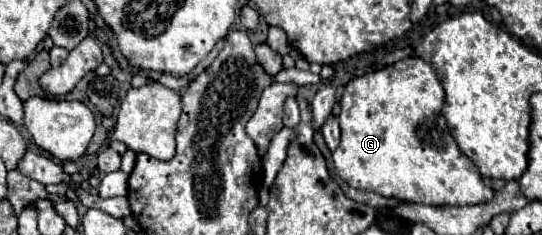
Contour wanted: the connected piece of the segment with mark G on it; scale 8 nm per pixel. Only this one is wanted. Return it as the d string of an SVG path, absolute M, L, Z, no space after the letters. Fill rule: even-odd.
M410 56L354 78L346 84L340 106L342 140L334 150L334 168L348 186L428 206L478 204L494 196L448 132L442 116L444 88L422 58Z

